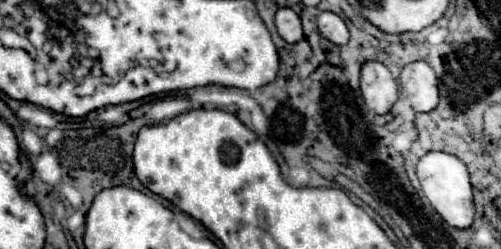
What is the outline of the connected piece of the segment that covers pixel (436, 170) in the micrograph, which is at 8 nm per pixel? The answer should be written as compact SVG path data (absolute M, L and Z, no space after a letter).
M430 151L418 161L416 175L420 179L424 195L428 197L432 207L440 213L440 217L448 225L452 225L456 229L466 229L472 225L472 221L474 221L474 199L472 199L470 175L468 175L466 165L458 157L454 157L450 153L442 153L442 151Z

